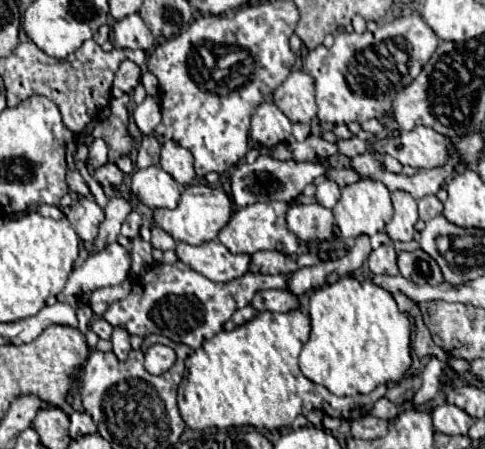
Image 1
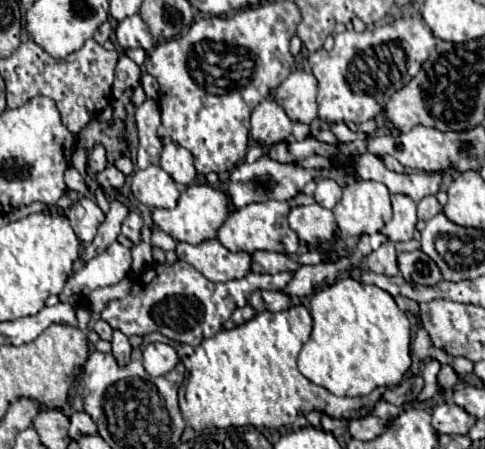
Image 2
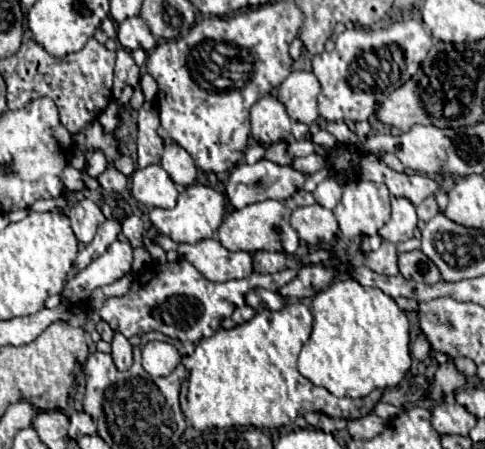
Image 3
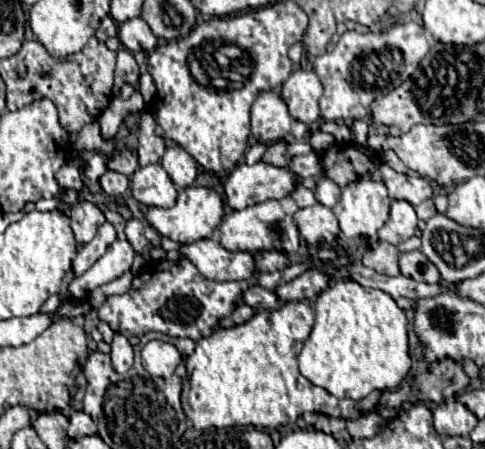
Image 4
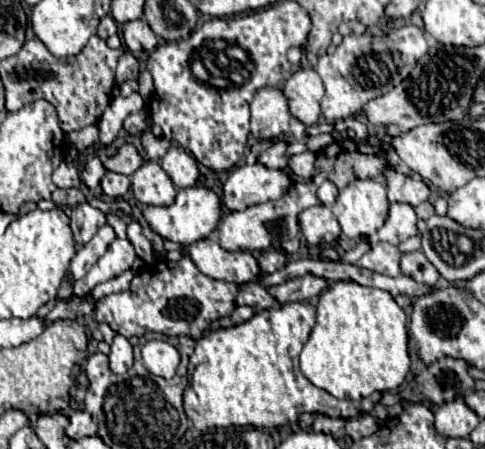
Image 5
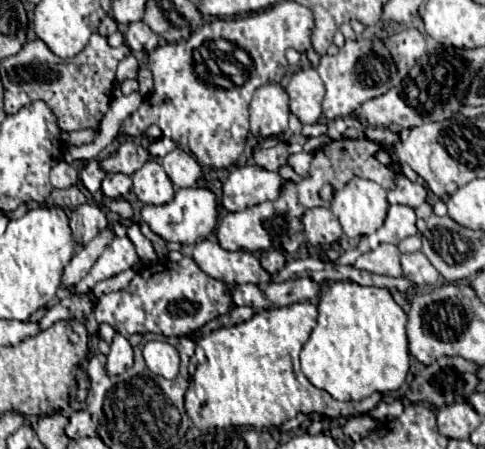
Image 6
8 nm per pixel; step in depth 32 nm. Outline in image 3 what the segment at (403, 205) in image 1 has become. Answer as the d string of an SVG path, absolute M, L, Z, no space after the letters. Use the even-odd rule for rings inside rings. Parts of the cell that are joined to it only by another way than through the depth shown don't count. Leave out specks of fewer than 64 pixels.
M392 198L392 218L380 230L380 236L388 242L404 242L410 240L416 230L416 208L408 198Z

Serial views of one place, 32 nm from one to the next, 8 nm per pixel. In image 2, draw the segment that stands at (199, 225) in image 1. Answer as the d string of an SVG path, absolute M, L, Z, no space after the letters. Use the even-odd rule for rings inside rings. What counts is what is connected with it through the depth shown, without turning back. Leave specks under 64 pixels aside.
M190 184L178 200L178 206L172 210L158 208L152 212L154 224L170 234L176 242L188 242L188 244L200 244L204 240L216 238L218 228L224 224L228 216L228 196L222 190L214 190L212 186L206 184Z

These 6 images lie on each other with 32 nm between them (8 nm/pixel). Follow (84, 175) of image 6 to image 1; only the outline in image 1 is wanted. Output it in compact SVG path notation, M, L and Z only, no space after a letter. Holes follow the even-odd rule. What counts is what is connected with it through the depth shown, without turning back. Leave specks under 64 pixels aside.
M94 138L90 144L90 156L88 156L88 168L96 170L108 162L108 146L102 138Z

